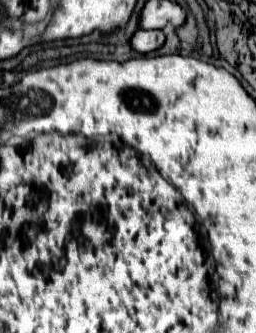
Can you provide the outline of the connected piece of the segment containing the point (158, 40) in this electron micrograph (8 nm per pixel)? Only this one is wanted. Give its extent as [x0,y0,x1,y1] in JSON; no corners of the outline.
[131,31,165,53]

